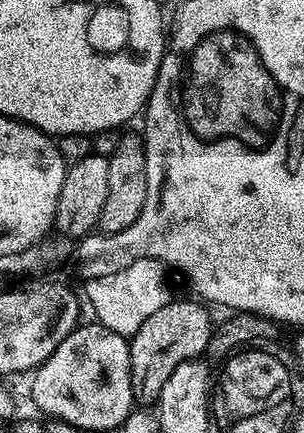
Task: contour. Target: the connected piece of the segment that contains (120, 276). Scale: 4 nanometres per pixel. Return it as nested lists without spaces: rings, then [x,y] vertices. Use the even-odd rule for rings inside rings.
[[[143,258],[134,260],[130,268],[122,268],[118,272],[110,272],[110,276],[98,276],[89,278],[85,284],[85,296],[87,305],[92,305],[92,314],[99,325],[110,328],[110,332],[118,332],[125,336],[131,336],[154,316],[166,304],[173,301],[174,294],[168,287],[169,267],[156,258]]]

